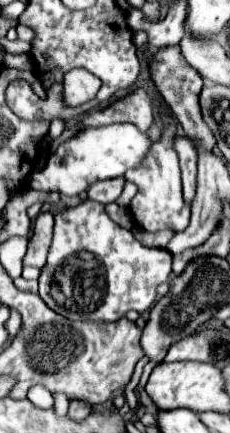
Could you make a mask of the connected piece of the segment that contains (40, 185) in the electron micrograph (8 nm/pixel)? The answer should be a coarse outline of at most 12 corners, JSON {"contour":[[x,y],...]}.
{"contour":[[132,123],[90,127],[28,177],[36,191],[80,195],[124,177],[152,149]]}

